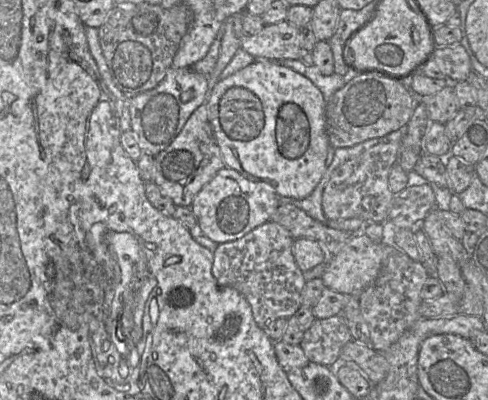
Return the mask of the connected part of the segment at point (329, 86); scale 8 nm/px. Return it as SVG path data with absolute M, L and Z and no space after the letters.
M265 57L254 58L255 61L272 62L302 74L311 80L311 82L321 91L326 101L354 77L350 71L345 75L338 75L336 73L333 73L332 75L323 75L315 65L308 66L299 59L269 59Z

